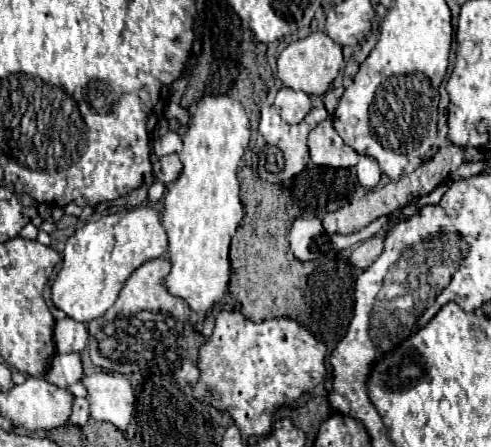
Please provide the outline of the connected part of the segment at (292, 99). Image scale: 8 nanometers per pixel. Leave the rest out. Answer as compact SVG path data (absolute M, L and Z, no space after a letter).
M283 87L275 97L275 109L285 123L301 123L311 111L311 101L307 93Z

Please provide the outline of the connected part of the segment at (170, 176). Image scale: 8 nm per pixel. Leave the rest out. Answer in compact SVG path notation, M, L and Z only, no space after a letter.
M173 153L173 155L161 157L161 159L153 165L153 175L155 175L159 181L163 181L165 185L171 185L171 183L179 177L181 169L183 169L183 163L181 163L179 155Z

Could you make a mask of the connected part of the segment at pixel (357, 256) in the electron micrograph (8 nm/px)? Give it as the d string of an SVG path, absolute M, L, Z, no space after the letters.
M383 233L375 235L375 237L367 239L367 241L363 241L359 247L353 249L353 253L351 253L351 257L349 257L351 263L353 263L355 267L359 267L359 269L369 267L369 265L381 255L381 251L383 251L383 241L385 241L385 235L383 235Z

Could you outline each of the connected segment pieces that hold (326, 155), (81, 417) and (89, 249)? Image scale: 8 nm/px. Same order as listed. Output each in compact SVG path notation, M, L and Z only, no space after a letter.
M331 121L319 123L311 133L307 141L311 161L315 165L325 165L325 167L345 168L357 165L359 155L343 143L343 139L337 135L333 129Z
M77 397L73 403L73 415L69 425L85 425L89 419L89 401L85 397Z
M141 205L113 215L103 215L97 221L85 223L65 243L63 267L51 287L53 303L75 321L89 323L101 317L115 301L127 277L145 261L165 257L167 235L159 213L151 205Z

